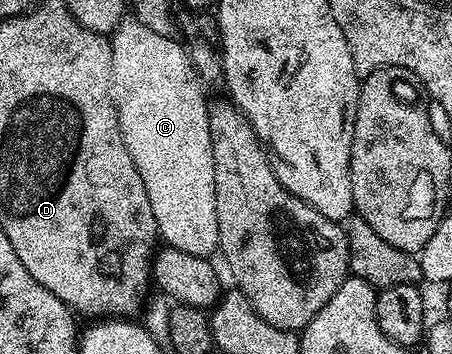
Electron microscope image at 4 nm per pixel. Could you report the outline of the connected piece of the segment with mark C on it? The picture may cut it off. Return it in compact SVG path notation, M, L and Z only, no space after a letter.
M135 16L125 17L124 21L112 31L112 99L116 102L118 124L122 132L122 140L130 152L130 160L134 160L134 168L138 168L138 176L142 176L142 184L146 184L146 196L150 199L150 209L154 212L154 220L158 224L158 232L165 247L190 252L194 256L208 258L217 253L220 241L218 240L218 208L214 208L214 152L210 140L210 120L208 119L209 99L204 99L206 87L200 82L194 67L191 64L189 51L179 46L176 38L158 36L151 28L146 28Z

